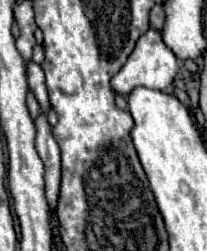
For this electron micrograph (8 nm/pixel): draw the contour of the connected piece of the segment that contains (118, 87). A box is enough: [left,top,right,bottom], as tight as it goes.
[110,29,178,95]

